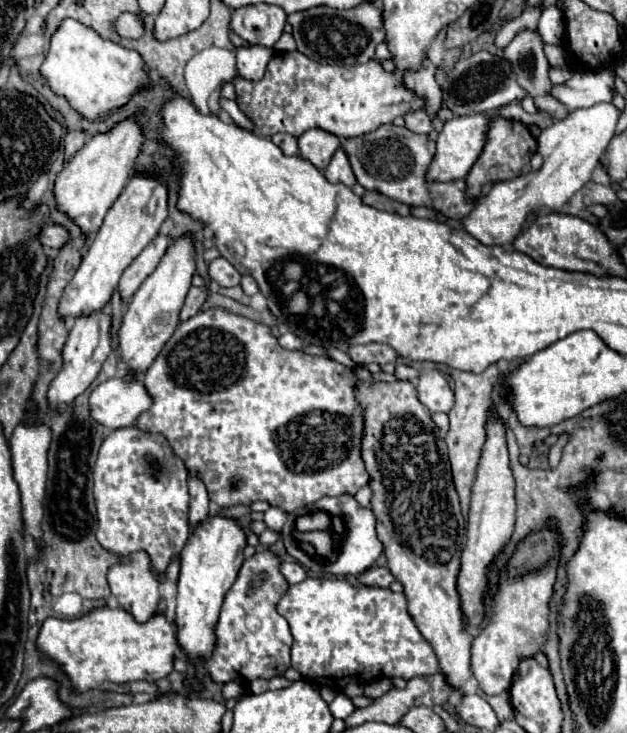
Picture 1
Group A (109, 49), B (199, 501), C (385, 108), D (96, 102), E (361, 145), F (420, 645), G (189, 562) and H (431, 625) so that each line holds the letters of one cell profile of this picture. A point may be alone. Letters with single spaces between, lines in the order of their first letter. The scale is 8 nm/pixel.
A D
B
C
E
F
G
H

